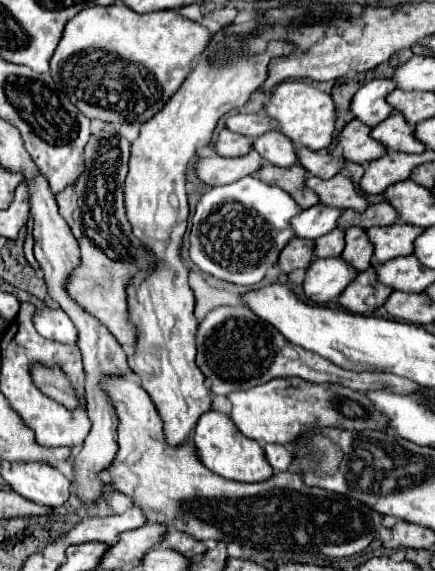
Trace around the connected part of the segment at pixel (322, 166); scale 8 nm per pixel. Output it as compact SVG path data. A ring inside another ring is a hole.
M297 148L297 158L299 158L299 164L303 164L303 168L317 178L333 178L335 174L341 172L341 166L343 166L343 158L337 160L325 150L313 152L309 148Z

